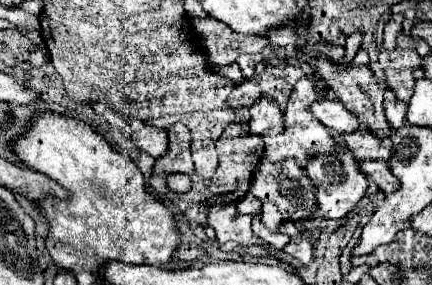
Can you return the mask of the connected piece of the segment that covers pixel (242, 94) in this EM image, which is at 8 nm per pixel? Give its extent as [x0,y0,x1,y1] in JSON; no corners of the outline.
[230,80,262,124]

